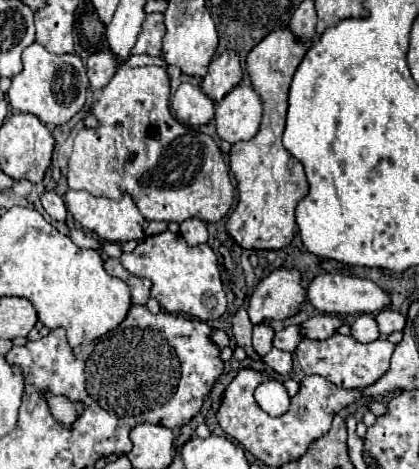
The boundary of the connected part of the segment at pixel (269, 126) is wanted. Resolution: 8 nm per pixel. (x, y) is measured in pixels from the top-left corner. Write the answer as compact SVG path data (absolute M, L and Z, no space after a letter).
M288 27L268 33L246 57L252 89L262 99L262 125L256 137L238 141L230 151L230 171L238 183L238 205L228 219L228 233L244 249L282 249L294 237L294 209L308 195L302 163L282 145L288 111L288 89L292 77L312 41L300 43Z

